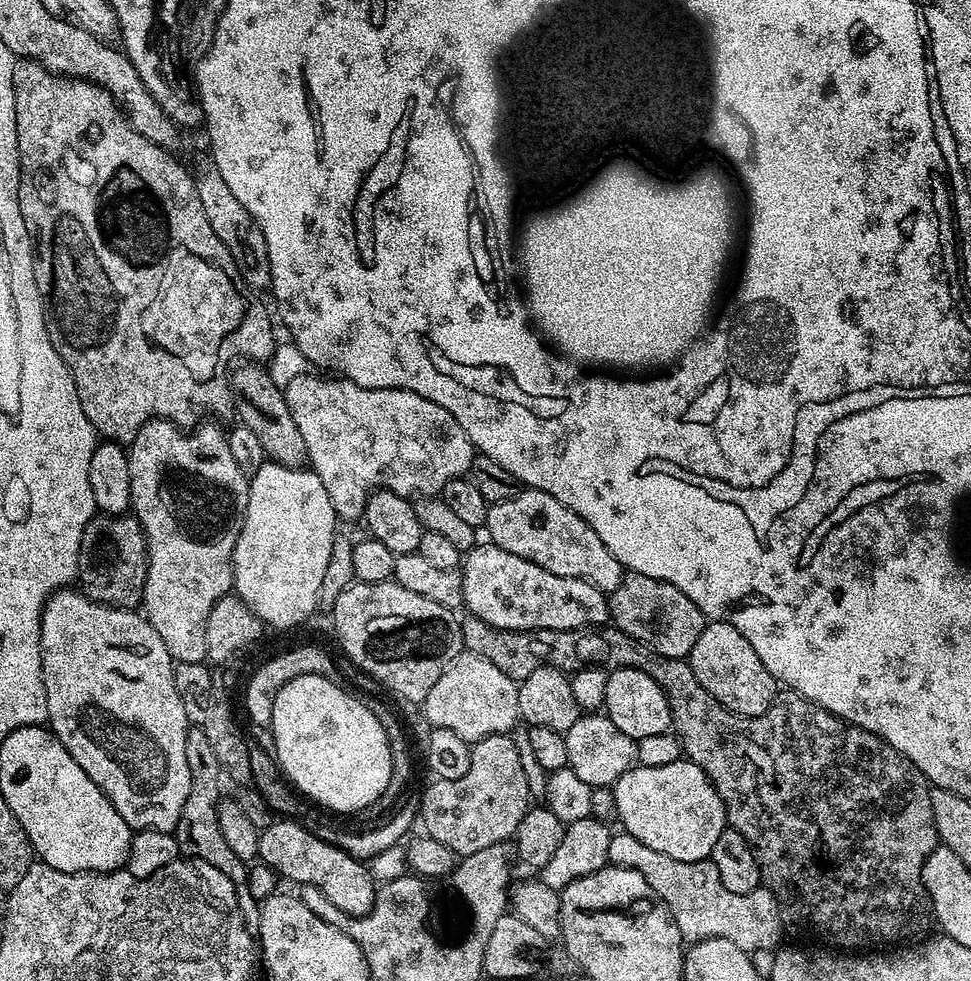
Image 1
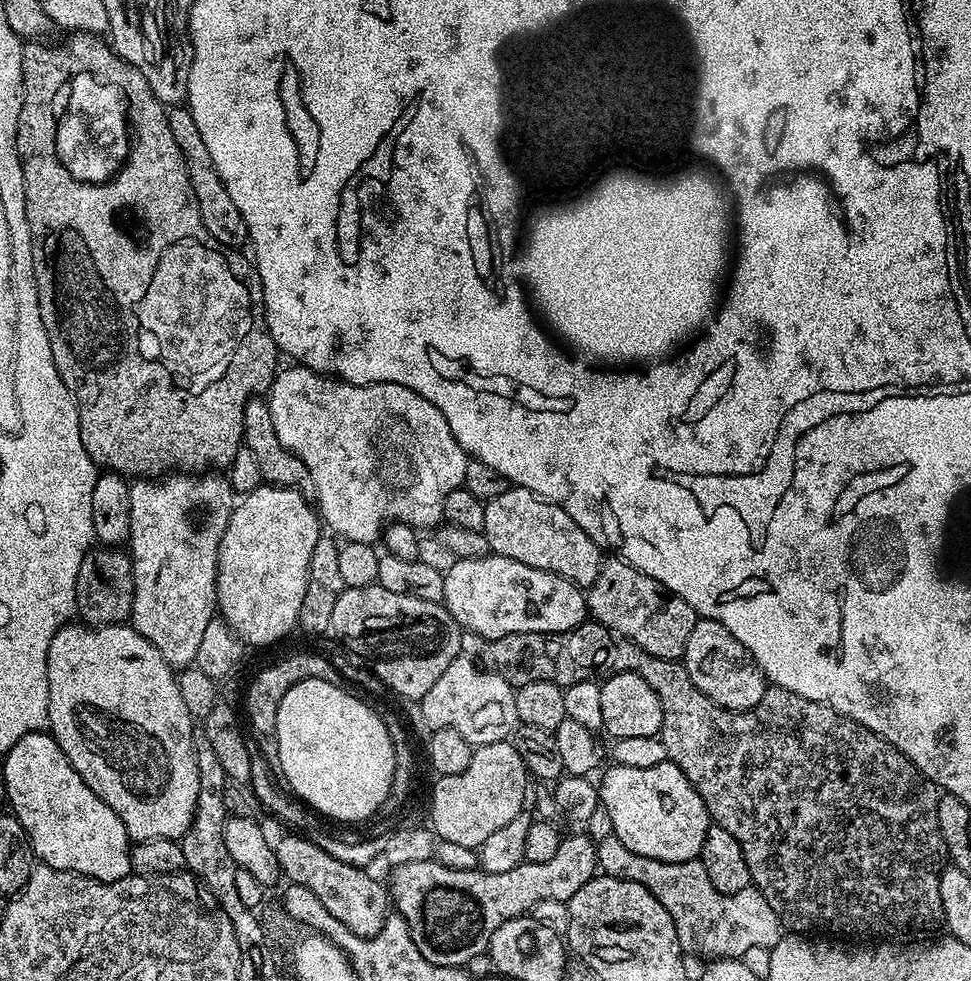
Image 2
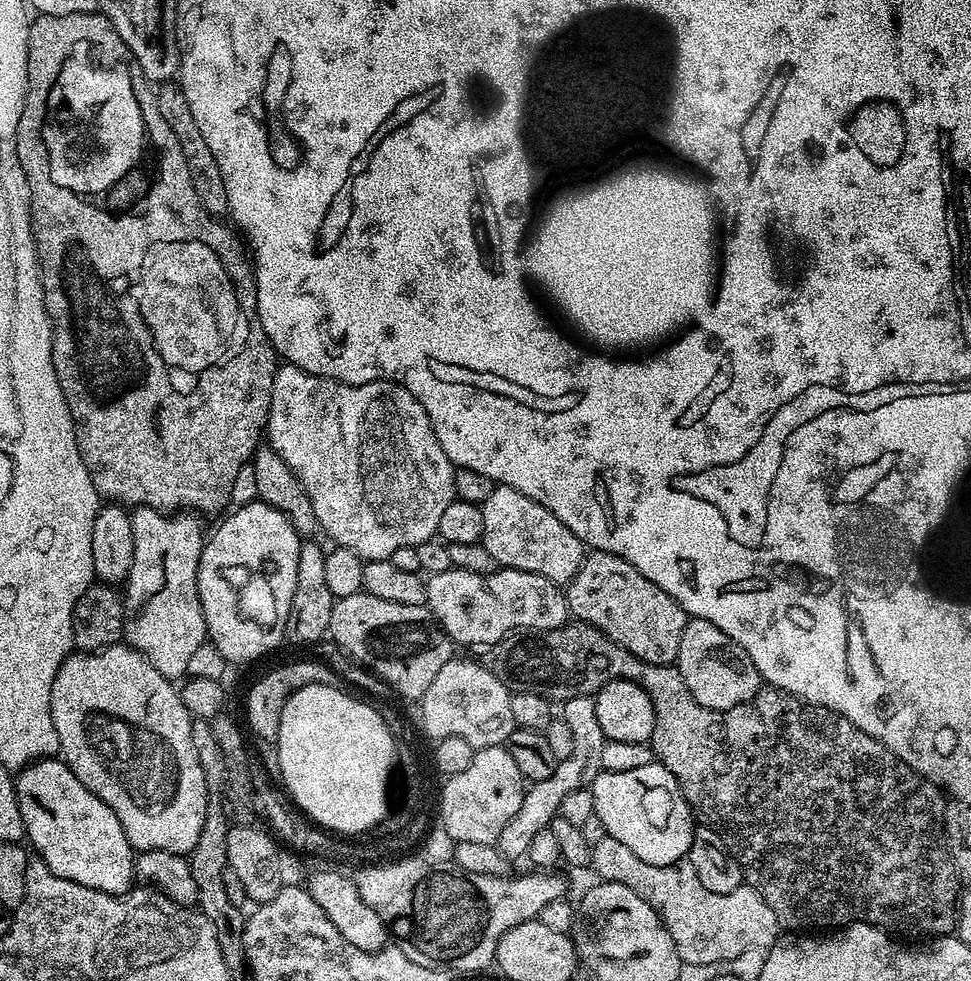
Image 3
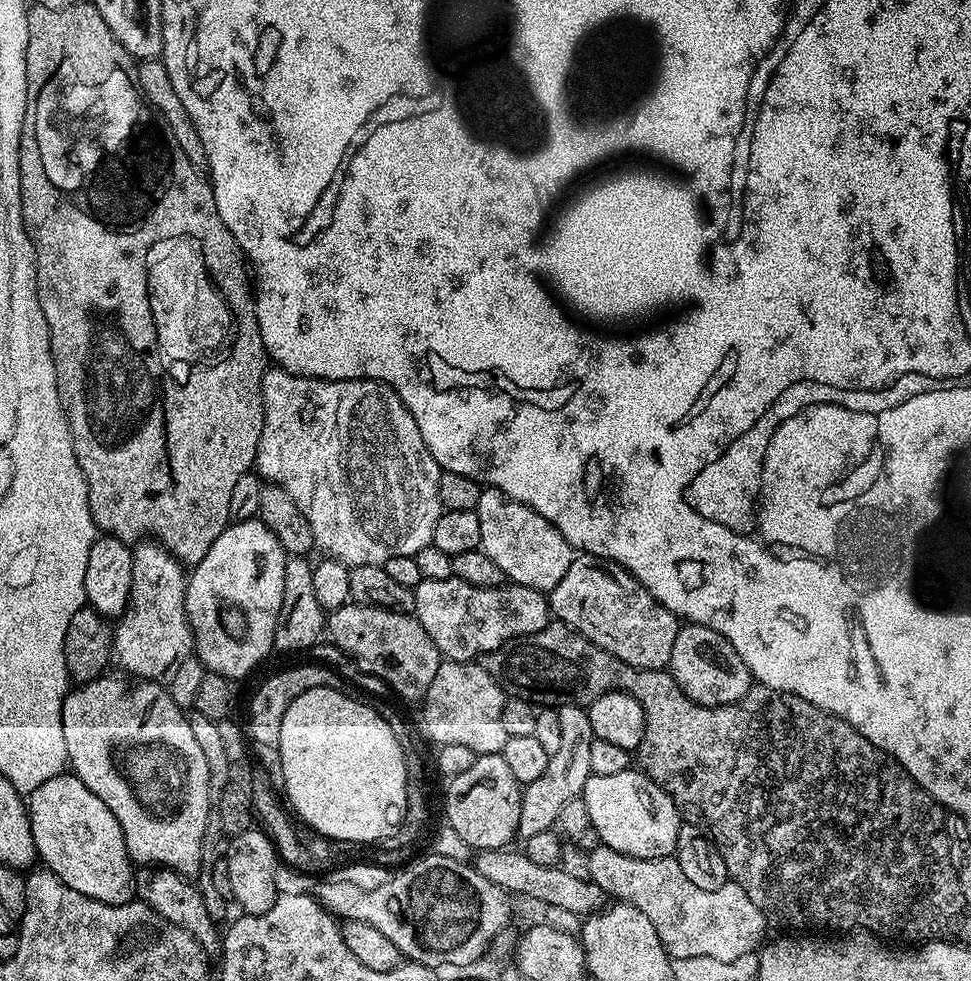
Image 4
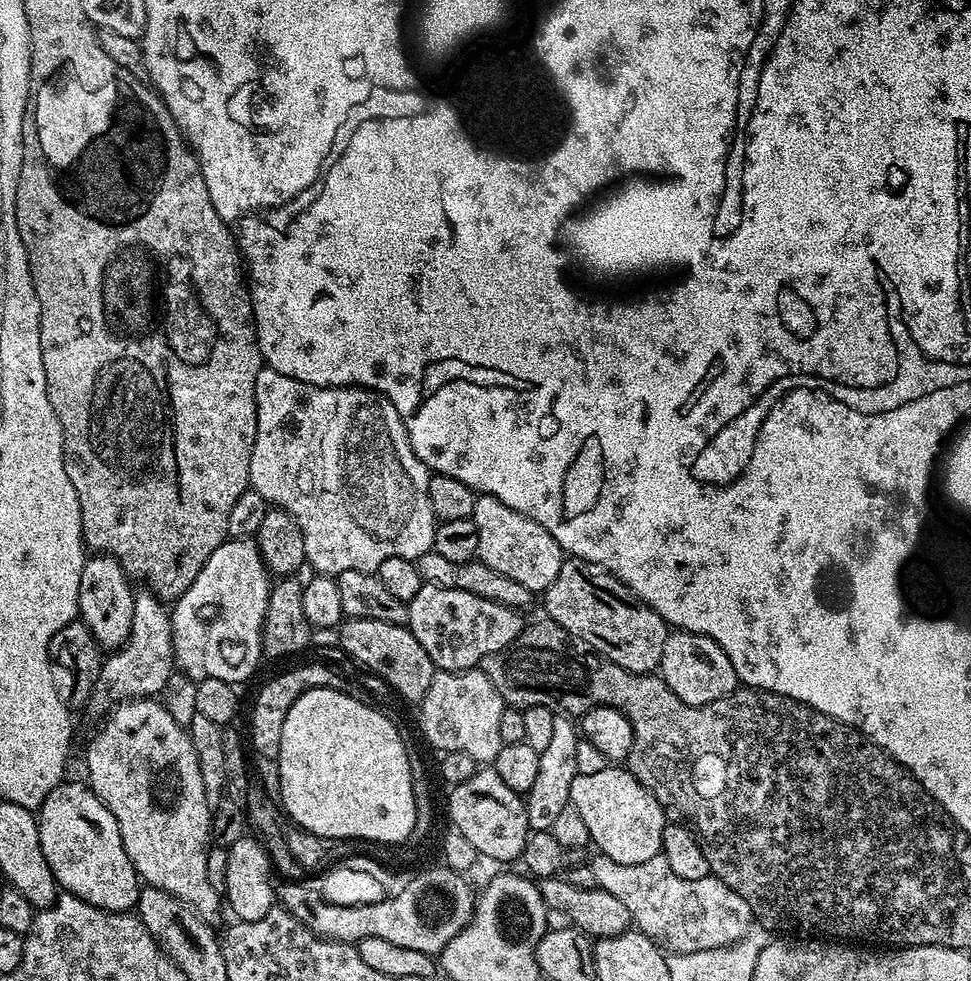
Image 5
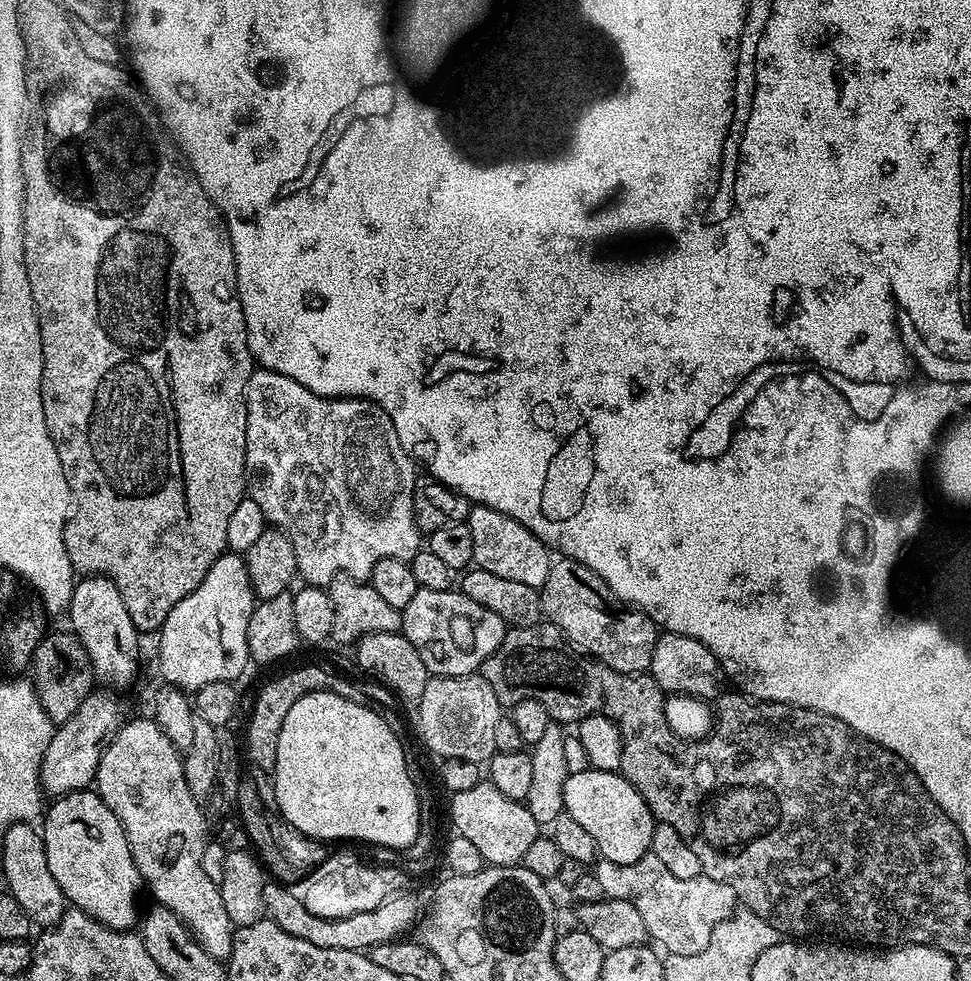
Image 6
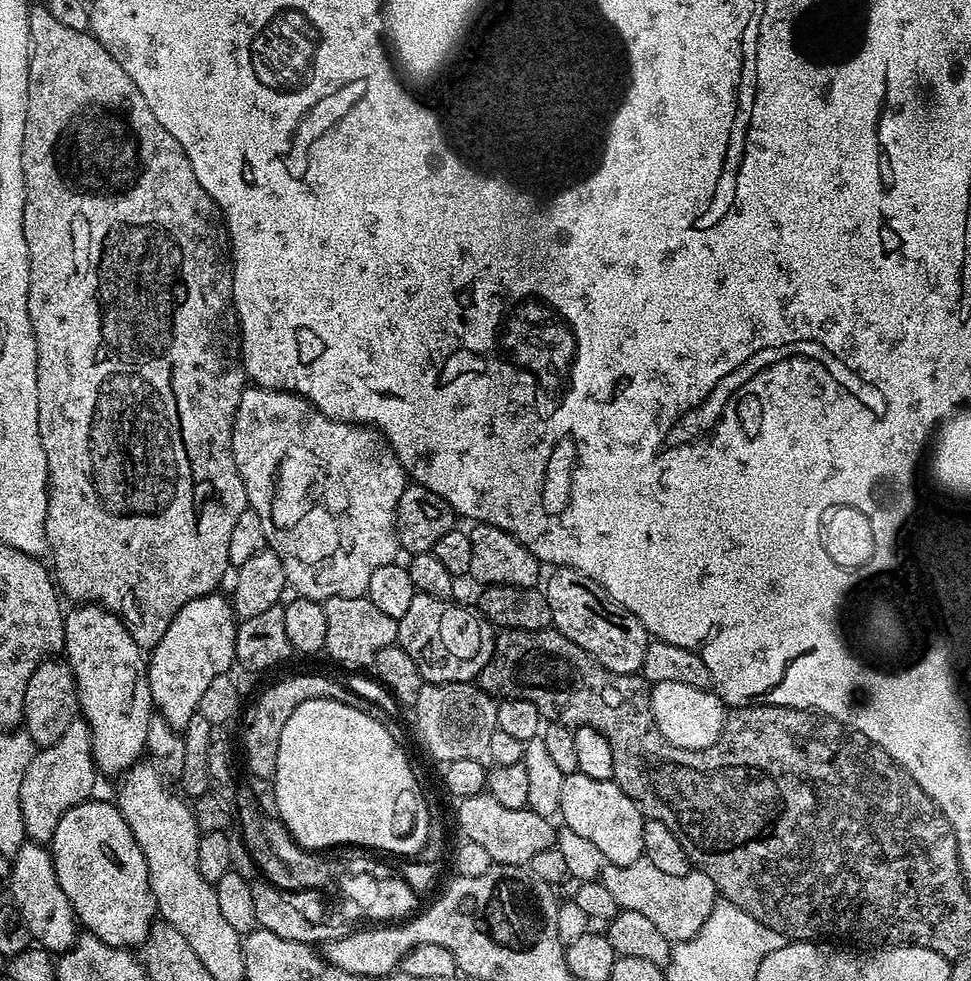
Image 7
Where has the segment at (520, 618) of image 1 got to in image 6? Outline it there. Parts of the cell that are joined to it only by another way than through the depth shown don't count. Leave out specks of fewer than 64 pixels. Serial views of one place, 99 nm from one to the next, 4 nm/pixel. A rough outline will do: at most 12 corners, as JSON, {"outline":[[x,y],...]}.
{"outline":[[417,588],[404,637],[432,676],[479,673],[506,625],[463,592]]}

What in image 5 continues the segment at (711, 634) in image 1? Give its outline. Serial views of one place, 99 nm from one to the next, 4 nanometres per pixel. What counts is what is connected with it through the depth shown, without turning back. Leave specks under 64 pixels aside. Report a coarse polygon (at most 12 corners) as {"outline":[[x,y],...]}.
{"outline":[[669,631],[658,675],[690,706],[738,687],[714,638]]}

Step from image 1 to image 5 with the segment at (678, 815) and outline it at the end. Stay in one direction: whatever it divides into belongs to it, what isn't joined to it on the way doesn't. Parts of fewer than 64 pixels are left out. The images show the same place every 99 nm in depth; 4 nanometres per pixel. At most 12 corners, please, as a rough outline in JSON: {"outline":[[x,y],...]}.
{"outline":[[627,767],[576,775],[570,807],[599,855],[661,855],[666,823]]}

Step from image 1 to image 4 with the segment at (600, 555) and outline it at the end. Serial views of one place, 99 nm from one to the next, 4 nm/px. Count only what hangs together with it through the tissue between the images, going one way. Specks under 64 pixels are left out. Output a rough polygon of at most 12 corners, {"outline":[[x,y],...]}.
{"outline":[[485,487],[479,551],[548,594],[574,550],[542,514]]}

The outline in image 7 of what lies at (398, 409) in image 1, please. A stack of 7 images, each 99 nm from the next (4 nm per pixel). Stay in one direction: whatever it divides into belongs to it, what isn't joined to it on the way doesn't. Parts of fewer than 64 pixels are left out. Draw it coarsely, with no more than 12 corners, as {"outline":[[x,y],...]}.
{"outline":[[248,386],[230,451],[293,593],[363,596],[410,480],[375,428]]}

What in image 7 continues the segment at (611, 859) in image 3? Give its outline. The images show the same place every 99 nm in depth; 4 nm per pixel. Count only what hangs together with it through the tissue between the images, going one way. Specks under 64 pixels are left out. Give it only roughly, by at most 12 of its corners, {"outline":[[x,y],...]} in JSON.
{"outline":[[641,858],[605,863],[625,912],[670,942],[689,940],[718,903],[704,872],[665,874]]}

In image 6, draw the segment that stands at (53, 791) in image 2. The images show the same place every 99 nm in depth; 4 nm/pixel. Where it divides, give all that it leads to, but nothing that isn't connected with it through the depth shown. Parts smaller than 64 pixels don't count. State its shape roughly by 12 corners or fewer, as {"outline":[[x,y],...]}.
{"outline":[[92,790],[42,816],[65,901],[135,929],[142,881],[124,828]]}

